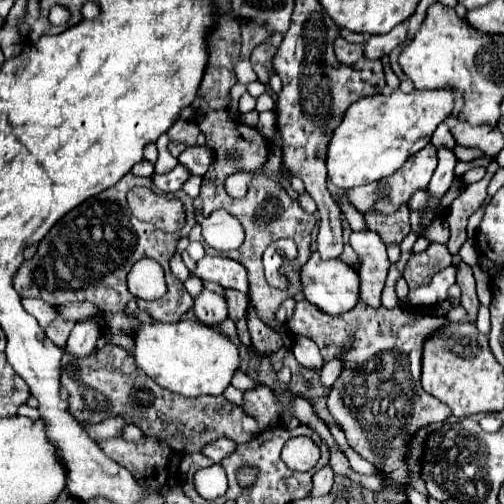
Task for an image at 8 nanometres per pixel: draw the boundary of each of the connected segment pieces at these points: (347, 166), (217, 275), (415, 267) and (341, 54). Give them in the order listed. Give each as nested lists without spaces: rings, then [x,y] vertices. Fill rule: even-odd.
[[[392,90],[388,94],[378,94],[376,98],[360,98],[360,102],[354,102],[344,116],[344,122],[334,130],[330,146],[328,146],[328,176],[340,190],[350,190],[356,186],[364,186],[370,182],[378,182],[382,178],[392,176],[412,154],[422,150],[434,130],[452,114],[454,108],[454,96],[452,90],[414,90],[414,92],[402,92]]]
[[[204,256],[196,262],[194,276],[200,280],[212,280],[222,288],[234,288],[242,294],[248,294],[248,276],[240,262],[222,256]]]
[[[430,244],[428,250],[422,254],[414,254],[406,268],[404,278],[410,284],[410,288],[418,288],[422,284],[428,284],[436,272],[452,264],[452,254],[444,244]]]
[[[336,38],[336,42],[334,42],[334,52],[336,52],[336,58],[340,60],[340,62],[344,62],[344,64],[354,64],[356,60],[360,60],[362,58],[362,44],[350,44],[350,42],[346,42],[344,38]]]

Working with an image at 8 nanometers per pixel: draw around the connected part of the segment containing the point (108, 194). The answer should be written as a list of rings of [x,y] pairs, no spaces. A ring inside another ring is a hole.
[[[126,174],[116,186],[112,186],[112,188],[108,188],[108,190],[104,190],[102,194],[98,194],[98,196],[94,196],[94,198],[88,198],[86,202],[82,202],[80,206],[76,206],[74,210],[70,210],[62,220],[58,220],[54,226],[52,226],[52,230],[40,240],[40,244],[38,244],[38,250],[36,250],[36,254],[30,258],[30,260],[24,260],[24,264],[18,268],[18,272],[16,272],[16,276],[14,276],[14,288],[16,288],[16,292],[20,294],[20,296],[34,296],[34,298],[42,298],[42,300],[46,300],[48,304],[52,304],[54,308],[58,308],[58,306],[64,306],[64,304],[68,304],[68,302],[92,302],[92,304],[96,304],[100,310],[102,310],[102,316],[98,318],[98,322],[100,322],[100,328],[104,330],[104,334],[112,334],[112,336],[106,336],[106,342],[108,344],[112,344],[112,346],[118,346],[118,348],[124,348],[128,354],[130,354],[130,350],[134,348],[134,333],[138,328],[131,328],[131,320],[125,320],[126,318],[126,304],[132,300],[132,294],[128,292],[128,288],[126,288],[126,274],[130,272],[130,268],[132,268],[132,264],[136,262],[136,260],[140,260],[140,258],[154,258],[162,268],[164,268],[164,276],[166,276],[166,284],[168,284],[168,292],[162,296],[162,298],[158,298],[158,300],[154,300],[154,302],[146,302],[146,300],[138,300],[138,308],[140,310],[148,310],[150,314],[160,314],[160,320],[164,320],[164,322],[178,322],[190,308],[192,308],[192,296],[186,292],[186,288],[182,286],[182,282],[174,276],[172,278],[172,272],[170,272],[170,266],[168,266],[168,260],[172,258],[172,254],[176,252],[176,242],[182,238],[182,236],[186,236],[190,230],[192,230],[192,226],[194,226],[194,210],[192,210],[192,202],[190,202],[190,206],[186,206],[186,202],[184,202],[184,208],[186,208],[186,226],[182,228],[182,230],[178,230],[178,232],[174,232],[174,234],[166,234],[164,230],[158,230],[154,224],[148,224],[148,222],[142,222],[142,220],[138,220],[138,218],[134,218],[134,214],[130,212],[130,208],[128,208],[128,204],[126,204],[126,194],[128,194],[128,190],[130,188],[134,188],[134,186],[148,186],[148,188],[152,188],[152,180],[150,178],[136,178],[134,174]]]

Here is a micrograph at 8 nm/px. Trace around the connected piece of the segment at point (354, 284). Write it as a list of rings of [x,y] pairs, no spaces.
[[[316,252],[300,268],[300,282],[302,282],[304,300],[308,300],[312,306],[316,306],[318,310],[330,316],[338,316],[352,310],[352,306],[356,306],[356,300],[360,296],[360,276],[342,260],[338,258],[322,260]]]

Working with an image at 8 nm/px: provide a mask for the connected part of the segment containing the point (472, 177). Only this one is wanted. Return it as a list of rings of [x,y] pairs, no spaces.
[[[474,166],[474,168],[470,168],[468,172],[462,174],[462,180],[464,180],[466,184],[474,184],[474,182],[482,180],[484,174],[486,174],[486,168],[484,168],[484,166]]]

